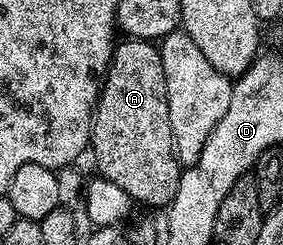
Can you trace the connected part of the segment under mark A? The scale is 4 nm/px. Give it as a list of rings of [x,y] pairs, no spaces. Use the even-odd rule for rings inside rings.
[[[124,40],[116,44],[111,64],[101,81],[99,100],[95,102],[95,115],[91,119],[90,152],[95,152],[95,165],[106,181],[117,183],[121,191],[130,195],[132,202],[143,205],[170,205],[177,195],[181,166],[175,153],[173,127],[169,127],[169,95],[165,87],[165,67],[158,48],[149,41]]]

